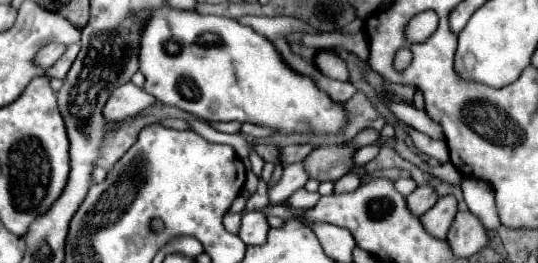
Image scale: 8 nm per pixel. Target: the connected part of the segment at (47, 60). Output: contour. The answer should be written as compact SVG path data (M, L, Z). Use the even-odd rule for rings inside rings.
M49 43L49 45L45 45L43 49L39 49L39 53L35 55L33 63L35 63L37 67L41 67L43 71L47 71L47 69L51 69L53 63L63 55L63 51L65 51L65 45Z

